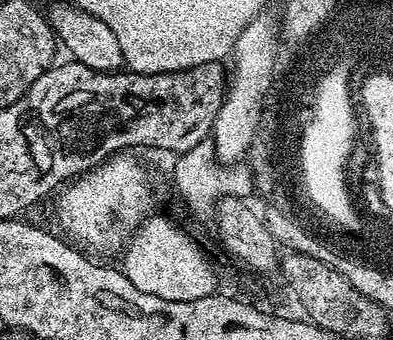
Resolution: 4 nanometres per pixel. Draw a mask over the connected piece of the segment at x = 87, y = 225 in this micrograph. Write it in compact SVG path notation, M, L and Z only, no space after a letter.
M124 151L108 161L102 161L96 169L76 177L58 194L55 217L68 238L88 250L116 254L134 238L143 222L152 216L151 204L155 201L151 177L135 157L138 156Z

